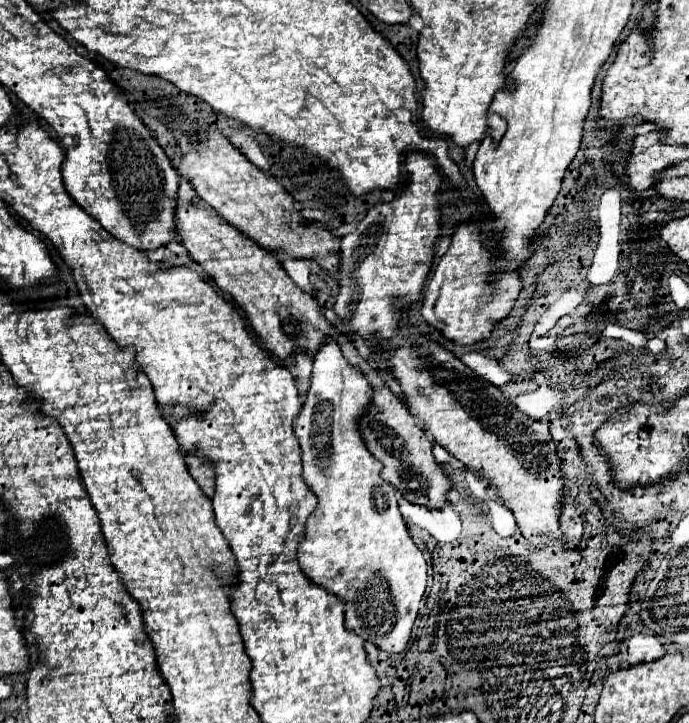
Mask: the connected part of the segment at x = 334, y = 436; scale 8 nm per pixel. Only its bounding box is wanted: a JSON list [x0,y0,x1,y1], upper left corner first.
[294,338,426,652]

